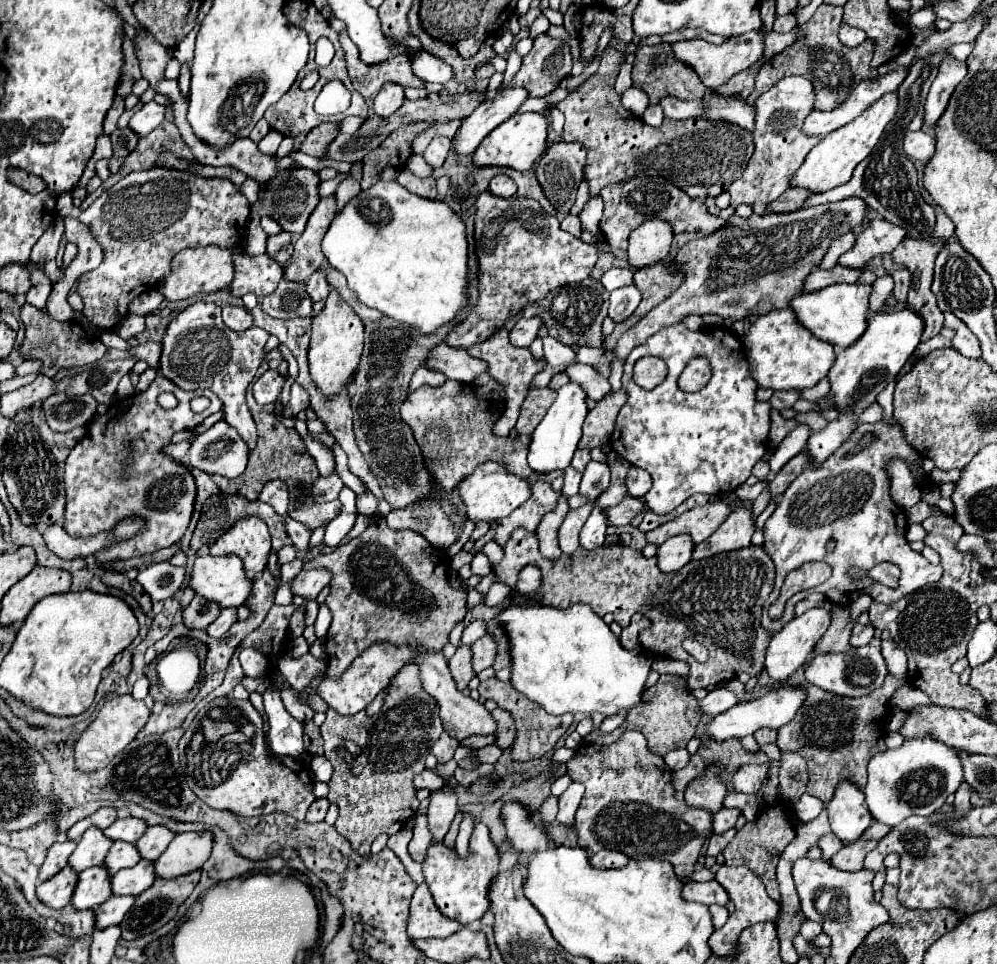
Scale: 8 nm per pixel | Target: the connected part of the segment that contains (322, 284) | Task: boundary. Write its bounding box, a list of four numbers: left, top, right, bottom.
[305,271,329,301]

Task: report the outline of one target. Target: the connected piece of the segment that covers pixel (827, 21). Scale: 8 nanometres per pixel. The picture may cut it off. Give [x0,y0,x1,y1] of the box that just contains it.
[745,3,879,111]

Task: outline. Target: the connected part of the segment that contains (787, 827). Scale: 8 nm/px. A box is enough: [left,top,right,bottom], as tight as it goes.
[723,803,795,903]

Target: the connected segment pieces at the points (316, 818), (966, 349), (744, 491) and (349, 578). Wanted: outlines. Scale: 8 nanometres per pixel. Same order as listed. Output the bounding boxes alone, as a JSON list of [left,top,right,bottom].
[[305,799,329,823],[945,313,981,359],[735,480,768,500],[303,515,465,677]]

